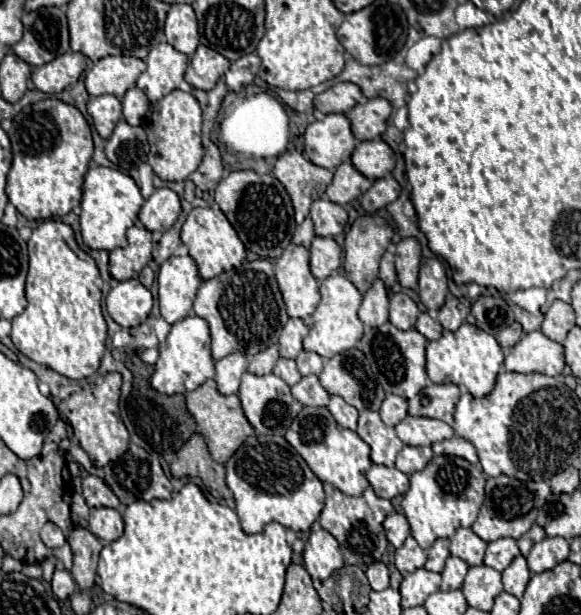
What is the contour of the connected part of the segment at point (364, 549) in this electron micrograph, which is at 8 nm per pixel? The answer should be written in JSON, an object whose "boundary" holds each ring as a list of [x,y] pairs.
{"boundary":[[[324,483],[324,491],[326,491],[326,505],[318,521],[326,531],[330,531],[338,539],[346,563],[366,569],[370,563],[380,561],[388,549],[388,541],[386,541],[382,523],[386,515],[394,511],[392,503],[386,499],[380,499],[372,489],[366,489],[364,495],[360,497],[350,497],[338,491],[334,485]]]}

